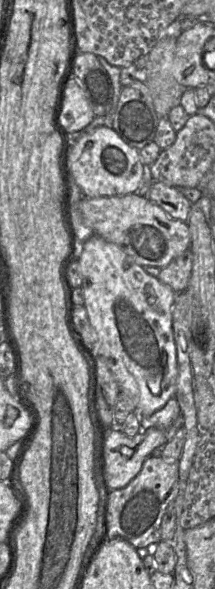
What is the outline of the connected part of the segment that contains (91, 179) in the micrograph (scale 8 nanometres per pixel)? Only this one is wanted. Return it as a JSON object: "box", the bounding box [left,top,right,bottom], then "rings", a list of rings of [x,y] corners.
{"box":[67,127,144,198],"rings":[[[98,127],[70,146],[67,154],[69,174],[86,198],[133,194],[144,173],[139,150],[130,147],[109,127]]]}

